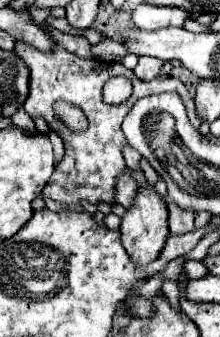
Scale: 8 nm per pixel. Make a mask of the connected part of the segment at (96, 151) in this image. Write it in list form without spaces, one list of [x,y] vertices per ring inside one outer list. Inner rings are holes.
[[[16,42],[16,54],[24,60],[24,64],[30,70],[30,94],[24,102],[24,110],[34,118],[34,116],[44,116],[50,128],[56,128],[56,132],[62,136],[64,146],[66,146],[66,154],[62,158],[62,162],[56,166],[54,174],[50,176],[48,184],[42,190],[44,198],[52,198],[56,202],[64,202],[64,204],[82,204],[82,202],[90,202],[90,204],[100,204],[100,202],[108,202],[108,204],[116,204],[114,196],[116,196],[116,176],[126,172],[126,160],[122,154],[122,148],[126,146],[126,138],[122,134],[122,120],[128,114],[128,110],[132,108],[132,104],[148,94],[160,94],[166,90],[176,90],[180,92],[184,104],[186,104],[186,114],[190,118],[190,122],[198,128],[200,126],[200,118],[194,114],[194,98],[190,96],[188,88],[178,80],[178,78],[164,78],[158,76],[150,82],[144,82],[140,78],[136,78],[136,74],[128,68],[124,68],[118,62],[100,62],[100,60],[84,60],[78,58],[70,52],[66,52],[62,46],[54,46],[52,54],[42,54],[40,50],[24,44],[24,42]],[[114,76],[126,76],[132,80],[132,96],[118,104],[106,104],[102,100],[102,88],[106,84],[106,80],[114,78]],[[56,100],[64,100],[74,104],[76,108],[80,108],[86,118],[88,118],[88,130],[84,132],[70,132],[66,128],[66,124],[62,120],[56,118],[54,112],[54,102]]]

